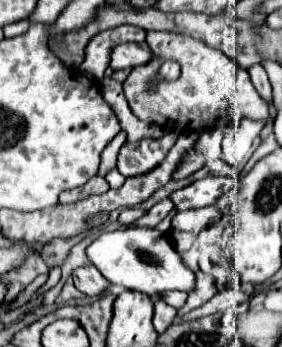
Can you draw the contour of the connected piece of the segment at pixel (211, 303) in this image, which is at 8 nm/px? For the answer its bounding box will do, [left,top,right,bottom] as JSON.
[182,290,246,320]

